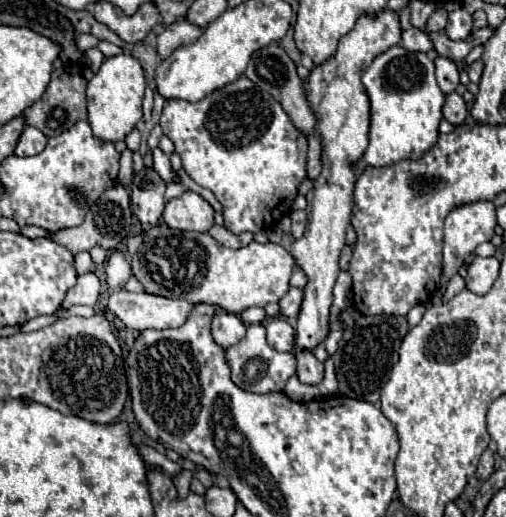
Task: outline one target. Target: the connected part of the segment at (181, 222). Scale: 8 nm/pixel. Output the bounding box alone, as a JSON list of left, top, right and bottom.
[163,191,213,233]

